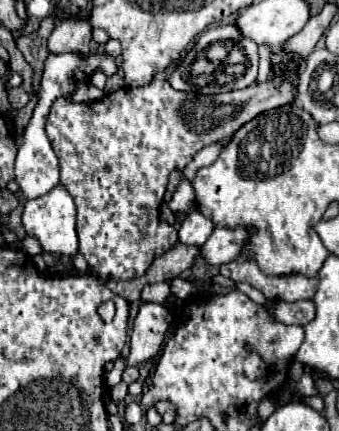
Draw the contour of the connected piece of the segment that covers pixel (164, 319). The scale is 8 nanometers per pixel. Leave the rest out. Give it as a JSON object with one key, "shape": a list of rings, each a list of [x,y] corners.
{"shape":[[[139,303],[137,315],[133,319],[131,335],[129,335],[131,353],[127,357],[127,363],[131,367],[139,367],[143,361],[153,359],[159,353],[171,323],[173,317],[165,305]]]}

